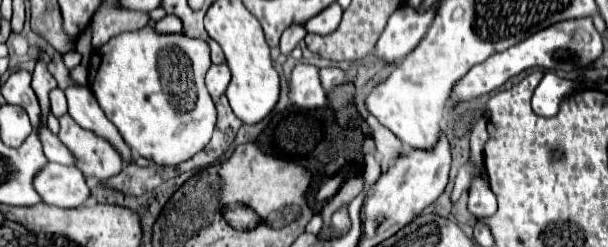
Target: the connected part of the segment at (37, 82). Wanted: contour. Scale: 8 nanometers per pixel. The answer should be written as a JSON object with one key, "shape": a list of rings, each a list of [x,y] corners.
{"shape":[[[41,50],[39,52],[39,60],[37,60],[35,70],[32,73],[31,81],[31,86],[35,90],[35,94],[37,94],[39,100],[41,112],[43,112],[43,120],[47,118],[47,112],[49,112],[49,92],[53,88],[57,88],[55,78],[47,70],[47,62],[49,62],[49,56]]]}

